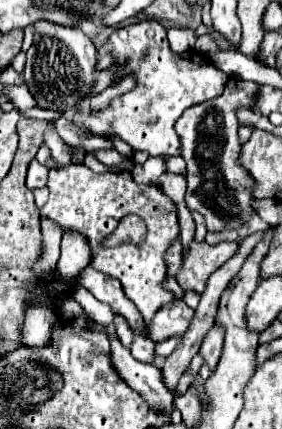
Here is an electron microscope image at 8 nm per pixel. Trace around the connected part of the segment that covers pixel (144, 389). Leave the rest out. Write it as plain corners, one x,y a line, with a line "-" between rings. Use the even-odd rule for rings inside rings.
110,340
112,344
112,364
122,374
122,378
138,392
154,410
172,412
174,410
174,394
162,382
162,370
154,364
144,364
132,358
130,350
126,350
120,340

